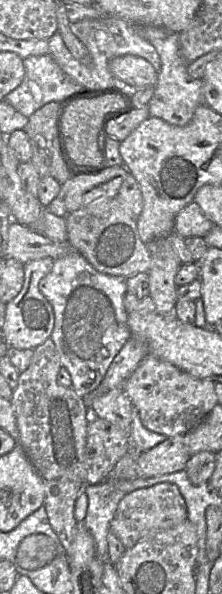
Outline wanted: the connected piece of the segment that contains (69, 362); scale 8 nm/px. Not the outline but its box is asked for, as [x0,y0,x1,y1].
[39,250,132,398]

